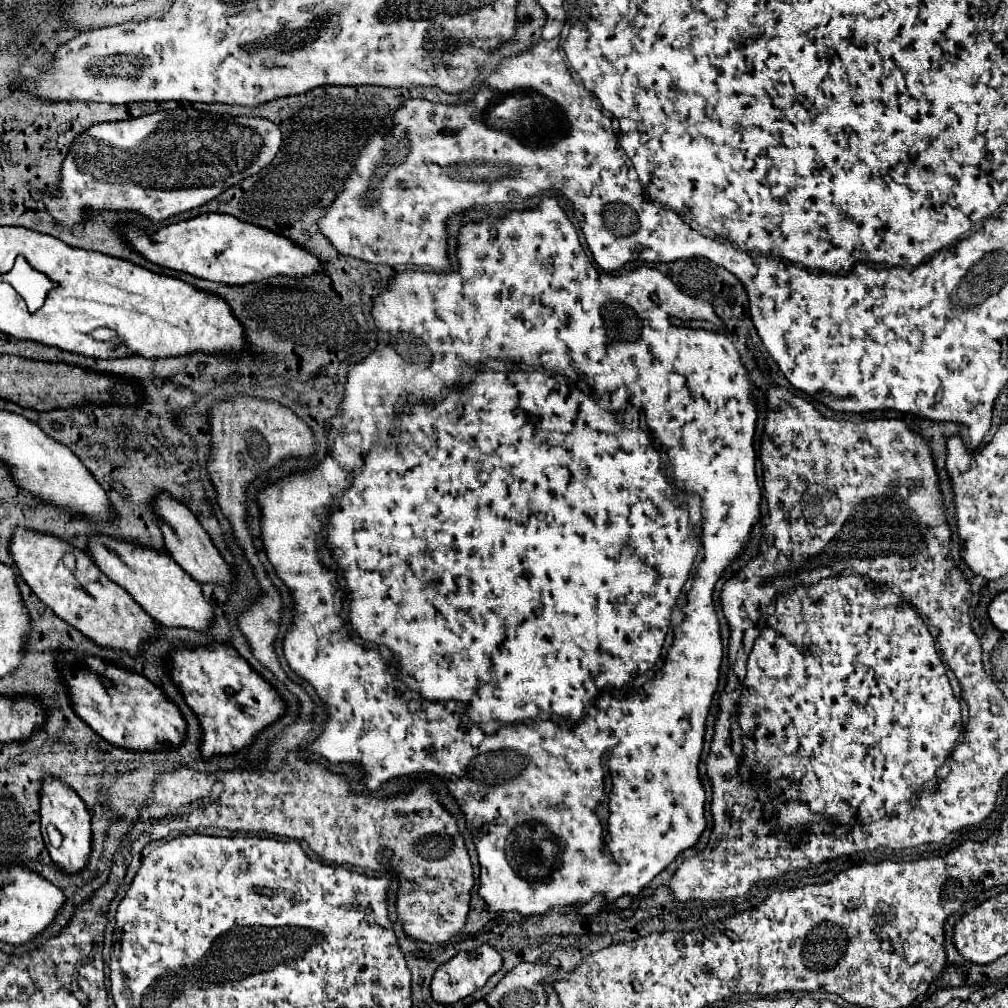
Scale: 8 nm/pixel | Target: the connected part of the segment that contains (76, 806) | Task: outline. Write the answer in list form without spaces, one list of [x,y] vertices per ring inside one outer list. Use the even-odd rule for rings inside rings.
[[[44,777],[42,787],[40,787],[40,817],[42,817],[42,835],[44,835],[44,843],[50,851],[52,861],[66,873],[78,873],[80,869],[84,869],[88,855],[90,855],[90,841],[92,841],[92,833],[90,833],[90,813],[84,805],[84,801],[78,797],[78,793],[74,793],[74,789],[70,785],[64,785],[64,781],[60,781],[60,777]],[[48,825],[56,825],[56,829],[62,833],[62,845],[60,847],[52,847],[46,835],[46,827]]]

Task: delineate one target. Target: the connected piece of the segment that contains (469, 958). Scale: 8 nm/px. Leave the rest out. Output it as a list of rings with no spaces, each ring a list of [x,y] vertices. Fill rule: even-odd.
[[[482,945],[468,953],[458,953],[436,969],[432,983],[430,983],[430,993],[438,1003],[444,1003],[444,1005],[458,1003],[460,999],[472,995],[476,989],[482,989],[484,983],[488,981],[488,977],[492,977],[500,967],[502,967],[502,957],[490,945]]]

